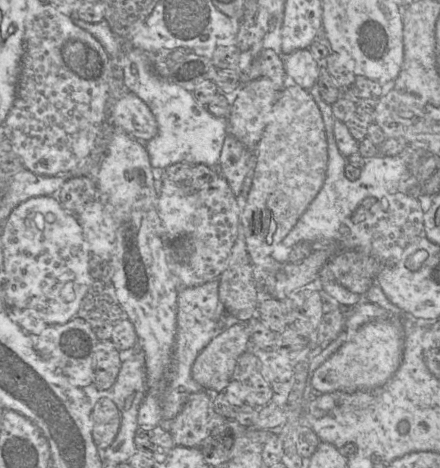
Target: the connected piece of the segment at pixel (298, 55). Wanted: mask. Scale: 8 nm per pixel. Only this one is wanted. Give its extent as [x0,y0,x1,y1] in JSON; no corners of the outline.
[282,48,319,91]

